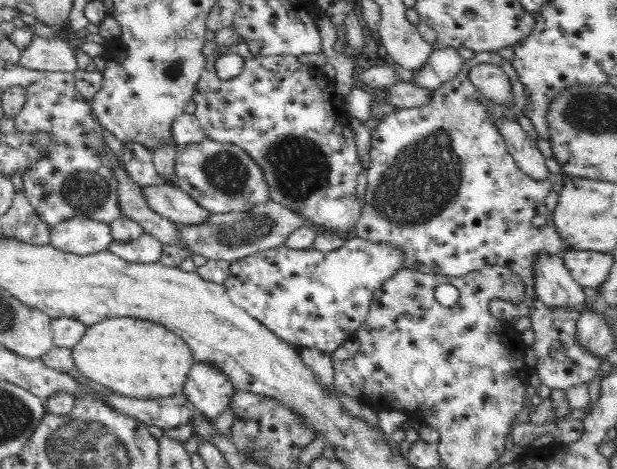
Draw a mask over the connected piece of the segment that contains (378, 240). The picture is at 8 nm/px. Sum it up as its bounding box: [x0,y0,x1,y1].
[352,51,569,323]

